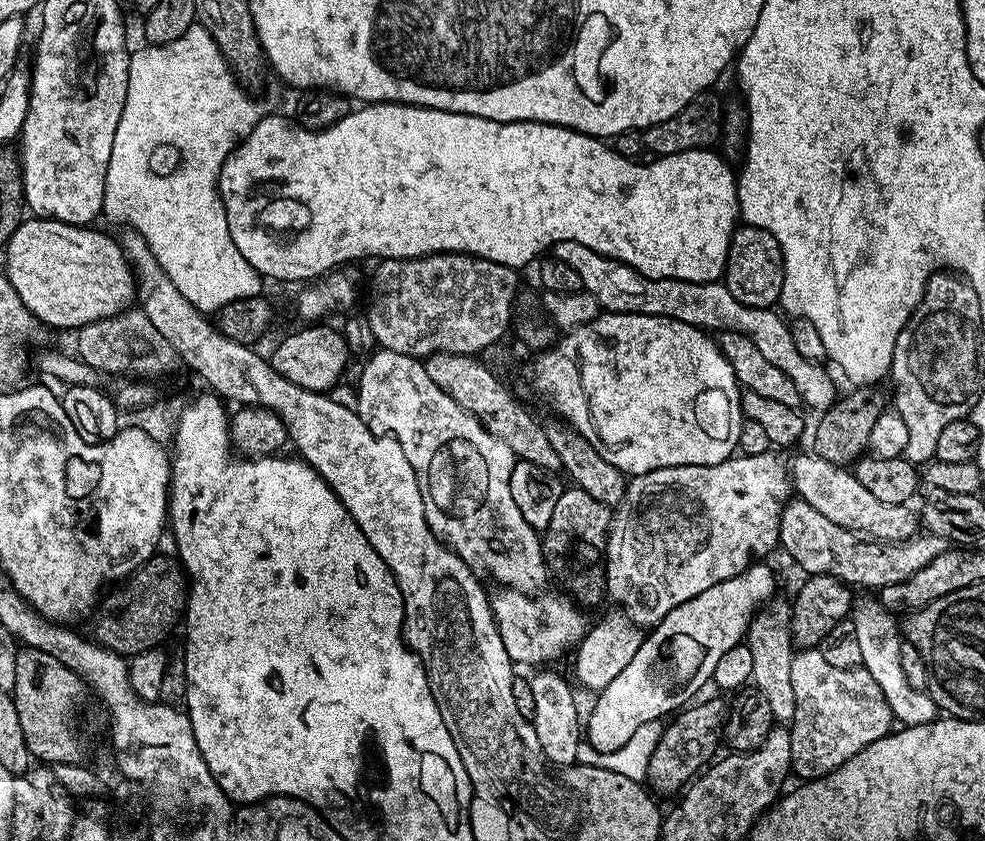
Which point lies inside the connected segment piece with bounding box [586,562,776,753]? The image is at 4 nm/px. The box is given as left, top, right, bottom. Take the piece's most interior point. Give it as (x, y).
(674, 663)

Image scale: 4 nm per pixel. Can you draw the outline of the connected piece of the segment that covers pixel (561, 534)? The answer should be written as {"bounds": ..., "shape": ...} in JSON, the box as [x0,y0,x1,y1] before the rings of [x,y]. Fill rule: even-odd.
{"bounds":[543,486,612,605],"shape":[[[568,486],[558,498],[558,503],[554,505],[550,526],[543,529],[544,562],[548,565],[548,571],[569,588],[567,591],[581,605],[592,604],[602,596],[602,576],[597,568],[602,560],[602,549],[608,540],[610,521],[612,512],[609,505],[590,498],[586,490]]]}

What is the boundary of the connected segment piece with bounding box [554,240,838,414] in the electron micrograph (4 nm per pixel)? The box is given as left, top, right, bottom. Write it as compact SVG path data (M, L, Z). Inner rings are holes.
M560 240L554 246L554 256L578 273L578 278L582 278L584 291L600 303L601 309L610 312L633 312L639 316L665 316L705 330L718 328L717 330L725 332L741 332L758 346L759 353L771 365L782 370L794 382L804 408L813 408L814 413L821 414L836 403L838 392L831 374L824 369L823 363L802 358L802 353L794 346L791 327L786 320L784 324L785 317L779 311L755 308L738 302L738 298L734 298L734 294L730 294L730 290L722 282L699 284L685 280L655 280L618 260L590 250L590 246L582 246L582 242Z

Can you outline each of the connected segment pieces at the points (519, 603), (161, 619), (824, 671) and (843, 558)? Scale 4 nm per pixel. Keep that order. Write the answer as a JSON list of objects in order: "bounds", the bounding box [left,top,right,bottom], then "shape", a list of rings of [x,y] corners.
[{"bounds":[491,590,584,665],"shape":[[[500,590],[497,596],[491,597],[492,617],[496,620],[502,646],[506,646],[506,654],[511,658],[513,665],[540,664],[543,660],[556,660],[563,652],[571,653],[584,638],[584,616],[579,612],[581,609],[567,595],[540,595],[544,594]]]},{"bounds":[94,554,190,658],"shape":[[[163,554],[153,556],[127,577],[122,586],[113,587],[113,592],[99,601],[94,633],[97,644],[119,656],[131,658],[165,643],[163,640],[175,630],[176,623],[179,620],[181,623],[188,603],[190,583],[183,567],[175,559],[172,560],[167,560]]]},{"bounds":[790,648,894,781],"shape":[[[805,648],[797,651],[790,666],[790,679],[794,685],[794,718],[790,722],[792,734],[792,766],[791,771],[801,777],[801,781],[816,780],[819,776],[830,774],[835,768],[854,758],[866,746],[878,742],[878,738],[887,736],[894,728],[894,717],[886,702],[886,694],[870,678],[864,667],[838,670],[838,666],[830,666],[826,658],[822,658],[819,648]]]},{"bounds":[779,498,946,590],"shape":[[[792,498],[780,510],[779,547],[788,551],[789,558],[804,574],[837,576],[849,586],[861,584],[864,590],[879,590],[894,582],[902,582],[922,570],[926,562],[945,552],[946,541],[941,536],[931,534],[917,534],[908,540],[891,542],[867,540],[842,526],[834,526],[830,518],[818,514],[818,510],[814,510],[814,506],[804,500]]]}]

